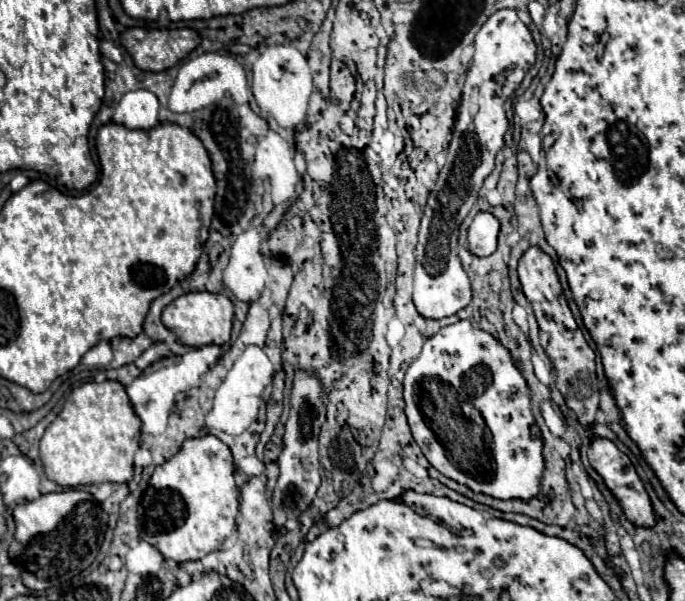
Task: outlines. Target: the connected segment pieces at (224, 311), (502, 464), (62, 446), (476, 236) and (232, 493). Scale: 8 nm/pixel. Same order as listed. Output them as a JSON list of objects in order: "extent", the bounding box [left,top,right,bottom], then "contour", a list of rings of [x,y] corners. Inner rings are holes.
[{"extent":[161,292,233,348],"contour":[[[189,292],[179,298],[175,298],[169,306],[165,306],[161,322],[165,328],[169,328],[177,340],[185,346],[201,348],[207,344],[227,344],[231,336],[231,324],[233,324],[233,304],[225,294],[213,294],[213,292]]]},{"extent":[405,320,545,500],"contour":[[[459,320],[455,324],[443,326],[437,334],[425,340],[421,356],[409,366],[405,374],[405,404],[407,404],[405,414],[413,438],[421,446],[423,454],[425,454],[425,424],[423,424],[425,404],[431,404],[433,390],[439,390],[437,378],[451,384],[457,392],[461,392],[463,400],[473,404],[481,412],[481,416],[485,416],[487,430],[483,430],[483,434],[489,434],[491,430],[491,436],[495,438],[495,444],[491,442],[491,438],[483,438],[483,450],[475,452],[475,456],[469,454],[465,466],[465,472],[469,474],[461,472],[457,466],[451,464],[437,466],[439,472],[443,472],[445,476],[453,478],[459,484],[469,486],[473,492],[483,492],[501,500],[507,498],[529,500],[537,496],[545,468],[545,460],[541,454],[543,440],[529,408],[529,388],[521,378],[521,372],[515,368],[515,362],[509,356],[509,352],[487,332],[473,328],[469,320]],[[421,394],[423,402],[419,408]]]},{"extent":[39,380,141,488],"contour":[[[105,380],[101,384],[87,382],[69,394],[63,410],[45,430],[39,444],[43,470],[49,480],[57,482],[63,488],[77,488],[77,486],[89,486],[101,482],[123,484],[133,478],[133,454],[139,448],[139,438],[141,438],[141,420],[137,420],[137,414],[129,404],[129,396],[123,384],[117,384],[115,380]]]},{"extent":[469,212,499,258],"contour":[[[479,212],[469,226],[469,250],[471,254],[483,258],[497,250],[499,220],[491,212]]]},{"extent":[139,436,239,560],"contour":[[[215,436],[185,440],[181,450],[157,466],[139,510],[139,538],[155,546],[165,560],[201,560],[235,530],[239,512],[231,450]]]}]

